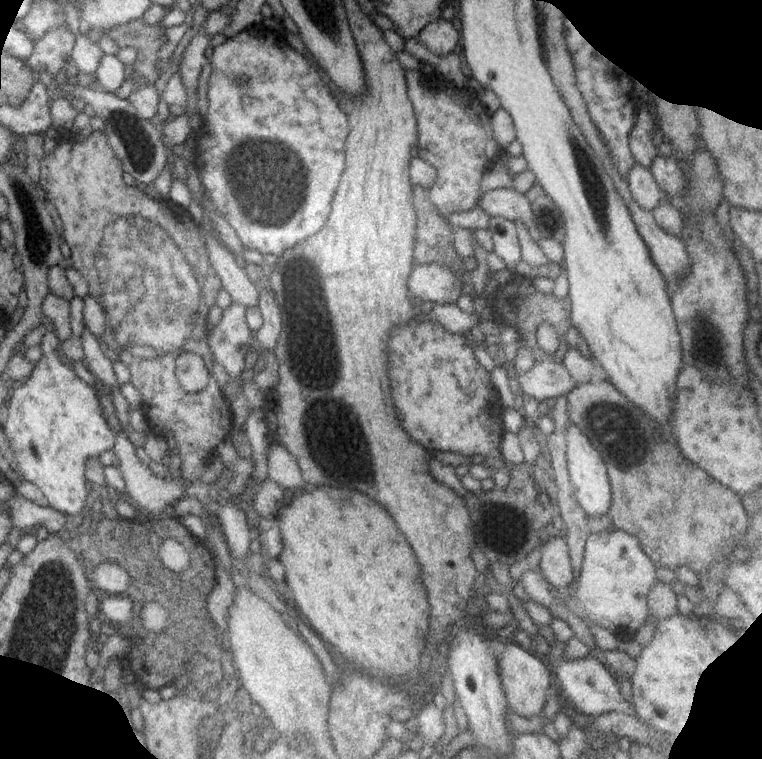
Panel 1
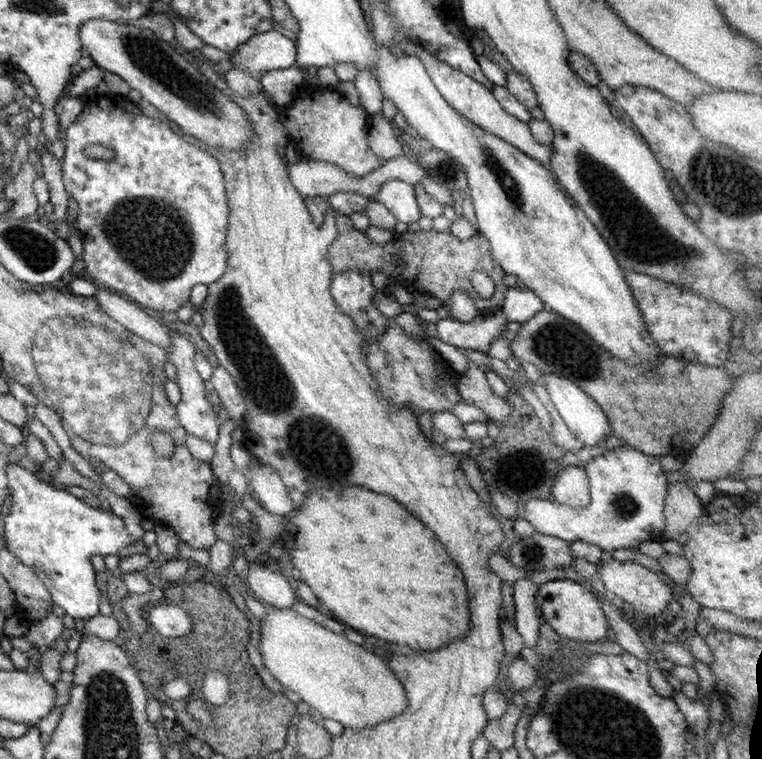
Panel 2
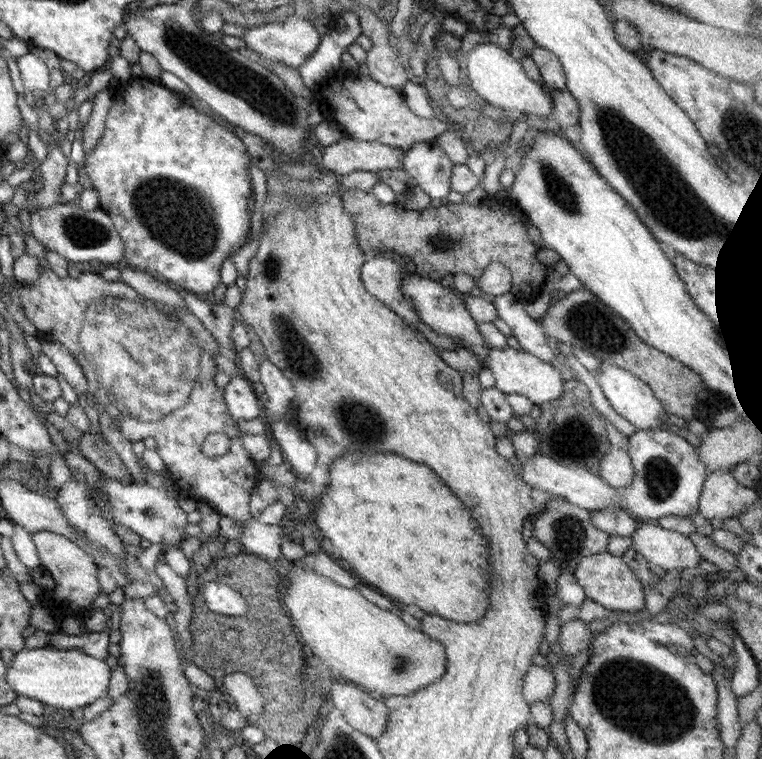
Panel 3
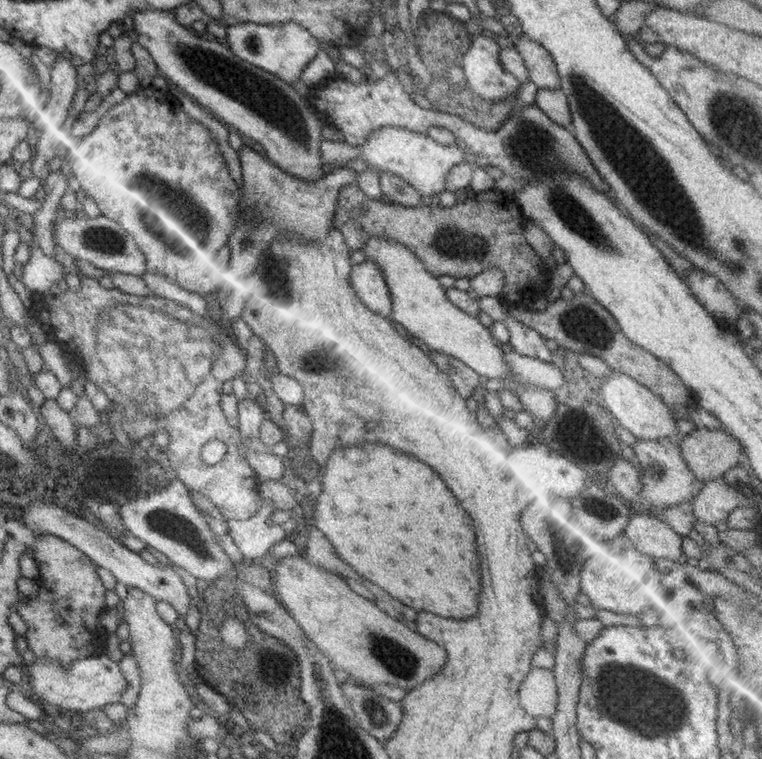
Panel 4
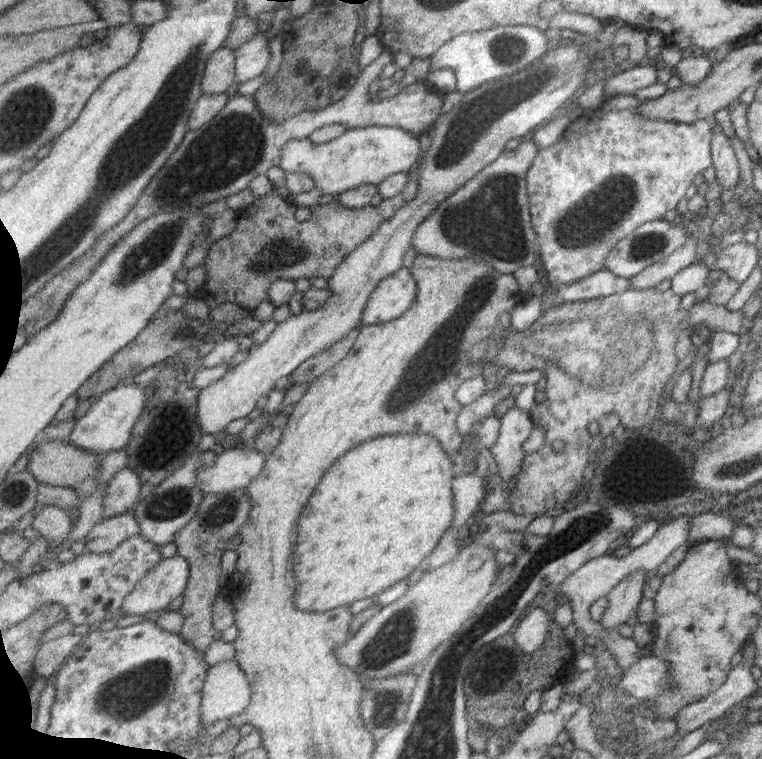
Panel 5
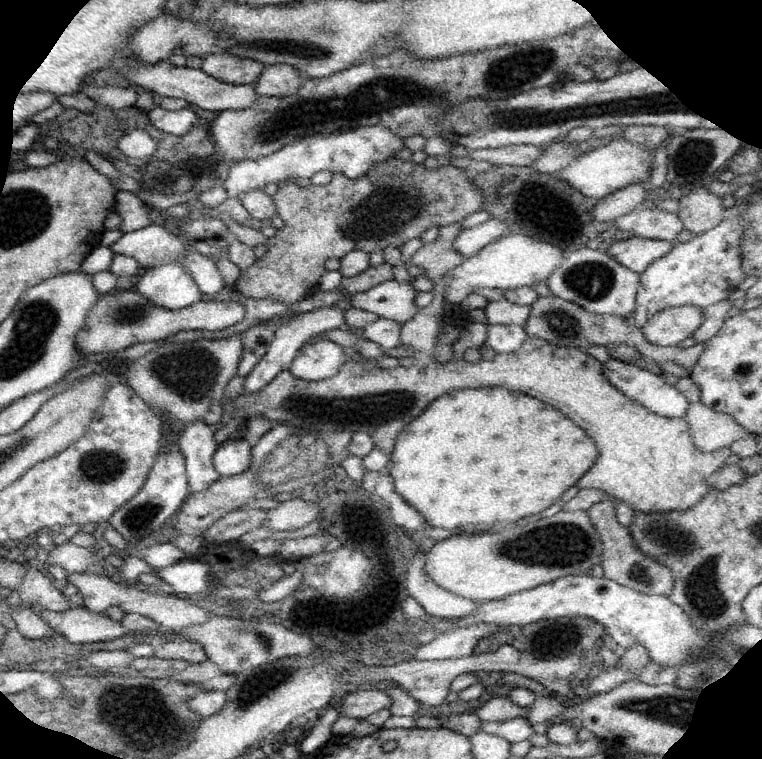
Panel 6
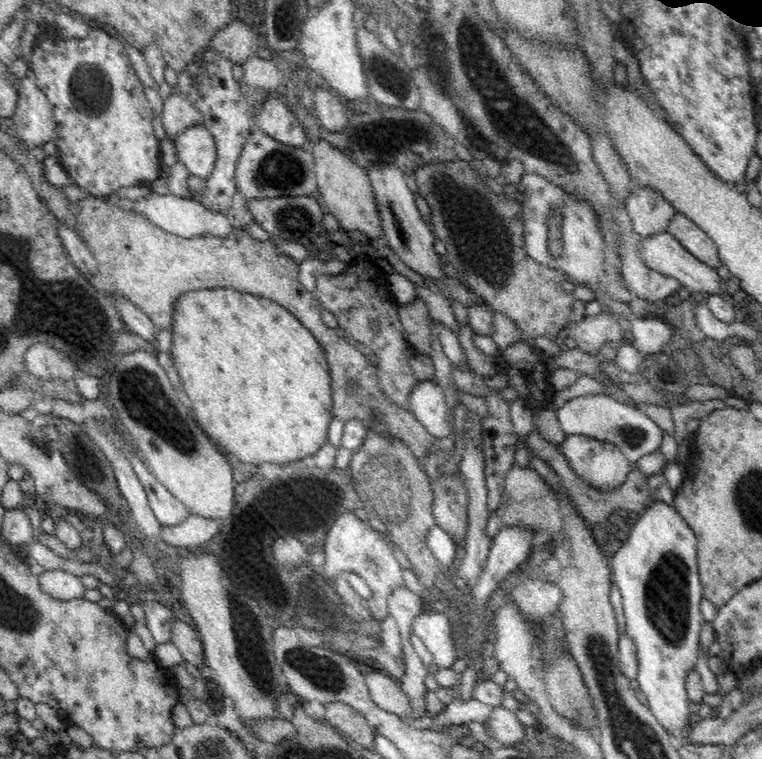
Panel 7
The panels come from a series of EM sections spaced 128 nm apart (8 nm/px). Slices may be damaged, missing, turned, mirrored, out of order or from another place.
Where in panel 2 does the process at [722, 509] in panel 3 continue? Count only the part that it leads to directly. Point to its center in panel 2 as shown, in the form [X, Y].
[682, 509]

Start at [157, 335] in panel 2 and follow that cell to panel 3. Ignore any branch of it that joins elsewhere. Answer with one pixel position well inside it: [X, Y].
[150, 287]

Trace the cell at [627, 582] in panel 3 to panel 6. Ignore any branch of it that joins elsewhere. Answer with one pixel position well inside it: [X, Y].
[667, 328]

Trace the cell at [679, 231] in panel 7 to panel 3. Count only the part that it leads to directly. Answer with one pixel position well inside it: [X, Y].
[552, 76]

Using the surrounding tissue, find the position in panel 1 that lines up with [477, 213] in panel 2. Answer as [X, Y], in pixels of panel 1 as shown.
[570, 271]

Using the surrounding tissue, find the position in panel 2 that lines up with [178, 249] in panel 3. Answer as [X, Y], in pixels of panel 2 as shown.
[141, 271]

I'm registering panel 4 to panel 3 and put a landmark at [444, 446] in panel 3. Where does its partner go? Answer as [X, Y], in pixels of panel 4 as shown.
[448, 448]

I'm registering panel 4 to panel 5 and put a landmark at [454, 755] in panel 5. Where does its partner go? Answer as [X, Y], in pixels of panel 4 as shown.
[311, 758]

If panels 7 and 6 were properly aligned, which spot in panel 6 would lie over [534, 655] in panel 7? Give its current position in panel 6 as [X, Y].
[83, 484]

